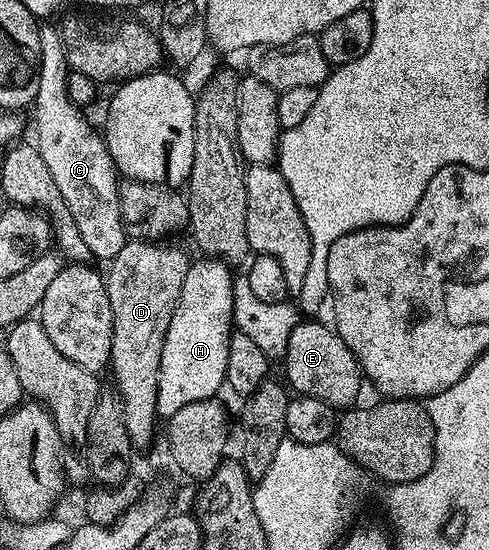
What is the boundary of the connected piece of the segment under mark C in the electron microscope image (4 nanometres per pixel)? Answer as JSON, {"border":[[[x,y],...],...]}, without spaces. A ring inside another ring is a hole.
{"border":[[[46,24],[38,31],[40,36],[40,64],[38,65],[38,87],[32,103],[34,110],[34,134],[40,156],[44,156],[44,164],[48,164],[48,172],[52,172],[52,180],[56,180],[56,188],[60,188],[60,196],[64,196],[64,204],[68,204],[68,212],[72,212],[72,220],[76,220],[76,228],[80,228],[80,237],[88,245],[91,255],[103,262],[116,256],[128,240],[124,220],[120,216],[120,196],[118,184],[120,175],[114,165],[112,156],[106,147],[106,139],[90,127],[90,122],[81,114],[80,106],[69,98],[66,81],[71,72],[66,59],[66,49],[62,43],[62,31],[57,25]]]}

